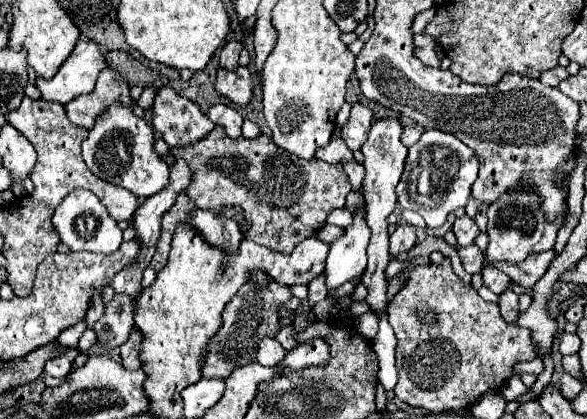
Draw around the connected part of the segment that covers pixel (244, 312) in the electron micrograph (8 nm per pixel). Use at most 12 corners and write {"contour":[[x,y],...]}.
{"contour":[[248,280],[206,346],[202,378],[226,380],[280,330],[292,290]]}

